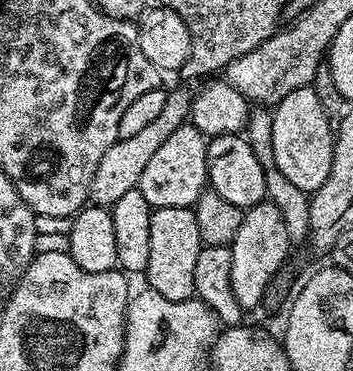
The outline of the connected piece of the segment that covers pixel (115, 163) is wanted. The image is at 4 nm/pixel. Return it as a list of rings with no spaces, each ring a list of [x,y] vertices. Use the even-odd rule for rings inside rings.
[[[179,86],[174,91],[168,93],[165,100],[165,108],[161,108],[161,113],[141,132],[133,136],[116,138],[115,143],[108,148],[105,156],[101,156],[101,164],[97,164],[97,172],[91,181],[90,201],[97,206],[111,207],[117,200],[121,200],[121,195],[130,190],[136,189],[141,180],[141,172],[145,172],[149,165],[149,159],[157,153],[157,148],[169,140],[172,132],[177,132],[191,117],[192,91]]]

